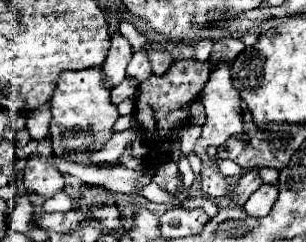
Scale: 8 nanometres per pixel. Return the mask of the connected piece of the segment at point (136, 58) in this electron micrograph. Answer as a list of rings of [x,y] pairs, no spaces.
[[[145,49],[133,53],[131,63],[127,67],[127,75],[135,77],[139,83],[143,81],[143,77],[147,77],[151,73],[151,61],[149,61],[149,53]]]

